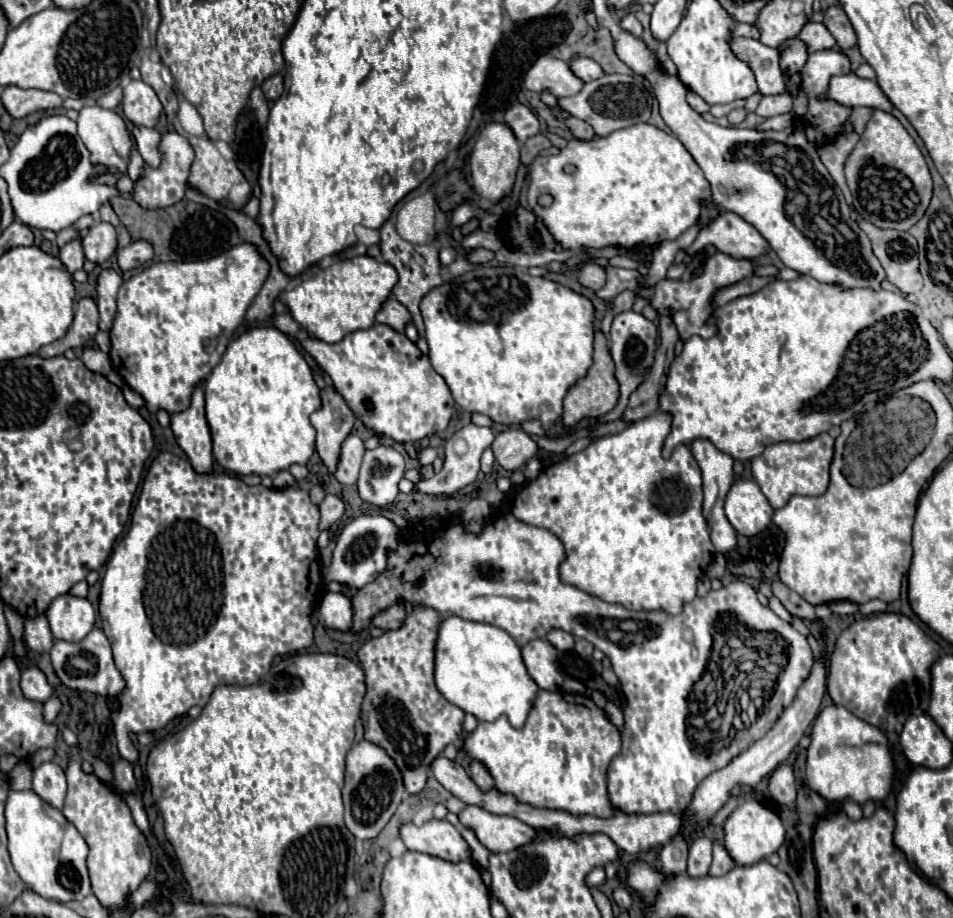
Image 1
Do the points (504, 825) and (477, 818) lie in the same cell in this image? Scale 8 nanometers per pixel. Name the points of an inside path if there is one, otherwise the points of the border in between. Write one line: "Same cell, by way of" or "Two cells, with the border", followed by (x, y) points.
Same cell, by way of (505, 823)

